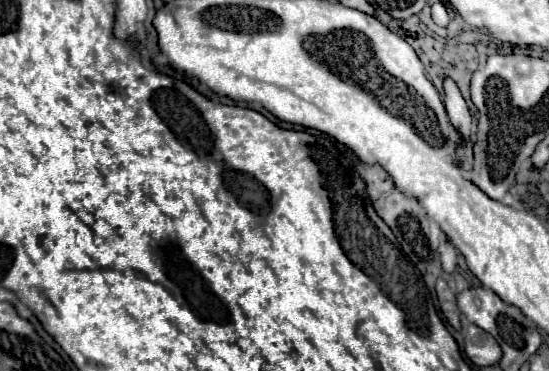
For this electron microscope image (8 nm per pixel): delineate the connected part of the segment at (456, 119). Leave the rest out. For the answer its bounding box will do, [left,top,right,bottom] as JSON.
[443,77,471,137]

